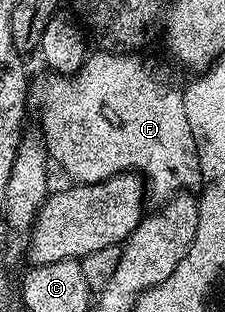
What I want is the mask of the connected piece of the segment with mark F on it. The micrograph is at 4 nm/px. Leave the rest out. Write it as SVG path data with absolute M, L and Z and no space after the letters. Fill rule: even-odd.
M96 50L84 58L74 75L48 74L47 88L40 93L38 130L47 146L47 154L67 171L75 171L70 182L103 183L122 171L134 171L143 176L146 190L158 201L172 199L188 189L198 188L199 145L193 137L189 117L185 117L183 96L155 76L155 71L138 54L115 55Z

